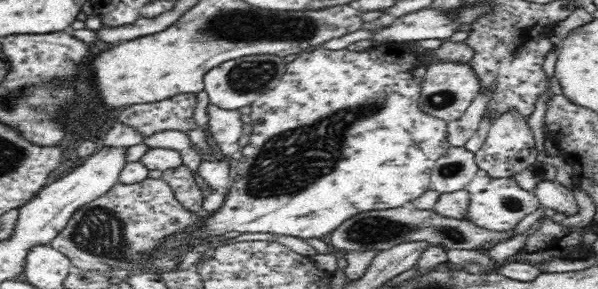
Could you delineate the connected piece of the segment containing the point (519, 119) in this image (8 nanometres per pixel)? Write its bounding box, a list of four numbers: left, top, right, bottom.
[475,110,536,178]

